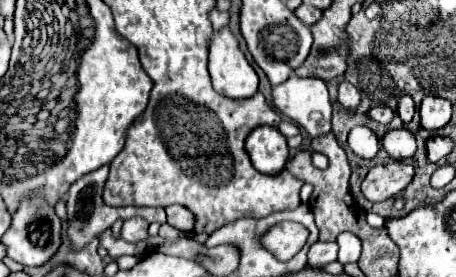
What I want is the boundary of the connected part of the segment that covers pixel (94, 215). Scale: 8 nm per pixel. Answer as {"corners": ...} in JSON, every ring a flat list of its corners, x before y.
{"corners":[[102,166,94,172,88,172,86,176,82,176,80,180,76,180,72,184,72,188,68,190,68,200,66,200,66,208,68,208,68,238,72,242,72,250,78,252,78,250,84,250,98,234,102,234,104,230,112,228,112,224,120,218,120,220,128,220,128,218,134,218,134,216,140,216,148,222,160,222,164,224,166,222,166,212,162,208,148,208,148,210,142,210,142,208,110,208,104,204,102,200,102,192,104,192,104,182,108,178,108,170,110,166]]}

